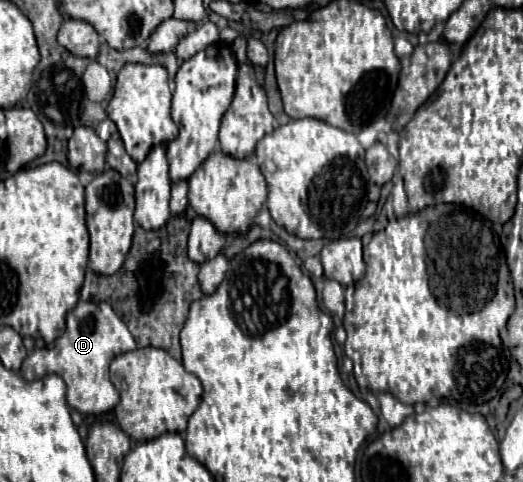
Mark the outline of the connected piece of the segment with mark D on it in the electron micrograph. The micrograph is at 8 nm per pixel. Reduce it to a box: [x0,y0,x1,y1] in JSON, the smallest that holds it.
[19,302,137,414]

